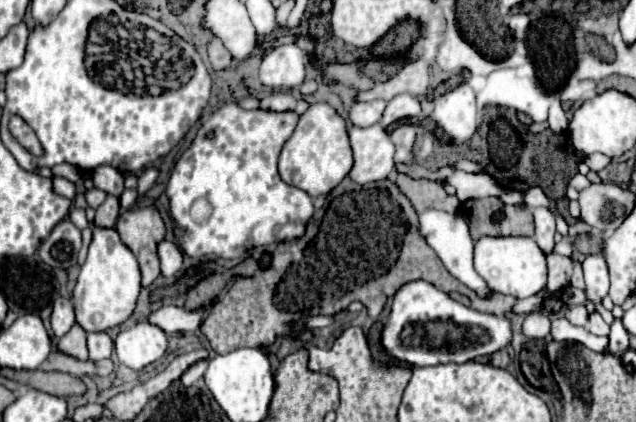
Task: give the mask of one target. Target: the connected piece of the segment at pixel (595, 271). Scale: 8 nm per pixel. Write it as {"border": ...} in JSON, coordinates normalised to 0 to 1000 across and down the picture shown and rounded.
{"border":[[[925,607],[918,621],[915,621],[915,635],[918,635],[918,664],[921,664],[921,706],[934,720],[934,735],[945,744],[954,768],[962,768],[965,749],[961,737],[953,735],[947,725],[947,711],[950,701],[956,697],[956,682],[959,682],[959,659],[956,659],[956,630],[953,630],[953,616],[950,607]]]}

